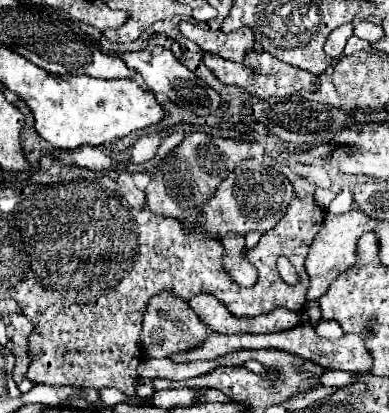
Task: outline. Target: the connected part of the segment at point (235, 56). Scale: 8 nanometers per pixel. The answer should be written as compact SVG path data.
M183 20L179 24L179 30L185 38L199 44L205 52L217 54L217 56L221 56L225 60L233 60L233 62L243 62L245 54L251 52L253 44L255 44L255 36L253 36L251 28L239 28L237 32L223 34L221 30L217 30L217 32L203 30L201 26Z

